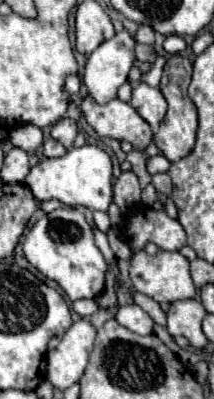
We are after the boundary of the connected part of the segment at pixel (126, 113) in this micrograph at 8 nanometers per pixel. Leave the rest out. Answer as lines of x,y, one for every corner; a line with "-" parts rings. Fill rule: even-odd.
90,95
84,97
82,115
88,125
100,137
112,137
118,141
130,141
134,149
144,151
146,145
152,141
150,125
136,113
130,103
120,99
112,99
106,105
98,105

